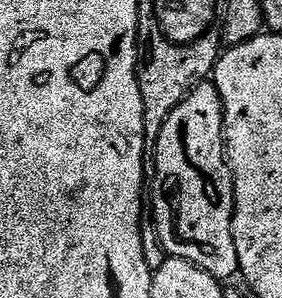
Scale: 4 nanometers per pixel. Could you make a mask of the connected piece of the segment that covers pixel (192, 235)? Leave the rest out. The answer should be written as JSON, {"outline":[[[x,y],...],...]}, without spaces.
{"outline":[[[212,81],[203,82],[195,89],[191,89],[185,99],[179,101],[179,105],[175,105],[175,109],[171,109],[167,121],[163,121],[163,129],[159,133],[159,137],[155,140],[155,147],[157,147],[157,164],[154,167],[152,164],[151,167],[151,191],[153,187],[151,222],[157,227],[157,235],[161,239],[166,256],[194,263],[196,267],[211,273],[219,281],[229,281],[225,279],[231,278],[232,275],[236,276],[239,271],[239,253],[235,253],[235,241],[233,240],[233,175],[229,171],[229,165],[225,158],[225,114],[223,113],[223,105],[217,92],[217,86]]]}

